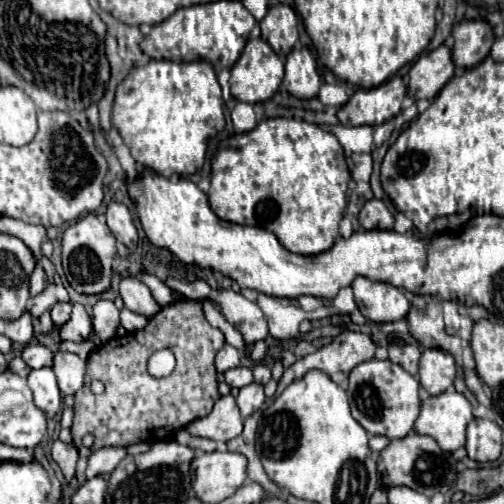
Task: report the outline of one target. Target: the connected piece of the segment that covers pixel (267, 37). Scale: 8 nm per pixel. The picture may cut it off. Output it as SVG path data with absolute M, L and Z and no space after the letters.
M276 3L260 21L262 39L278 53L286 55L298 41L298 15L292 7Z

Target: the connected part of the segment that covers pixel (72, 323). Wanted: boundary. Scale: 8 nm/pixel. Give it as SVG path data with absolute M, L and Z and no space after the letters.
M74 303L74 307L72 307L72 319L60 329L60 337L64 341L76 341L76 343L80 343L80 341L88 339L90 333L92 333L92 319L90 319L90 315L86 313L84 305Z

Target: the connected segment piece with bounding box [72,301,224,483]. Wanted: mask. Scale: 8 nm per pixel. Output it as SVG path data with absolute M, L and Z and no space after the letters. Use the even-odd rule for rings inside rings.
M174 301L162 307L142 331L116 337L102 349L94 351L88 359L86 383L76 393L74 403L72 437L80 453L76 479L80 483L86 481L84 471L92 451L102 447L128 447L138 441L148 443L154 439L168 439L172 431L178 431L190 421L208 415L214 401L220 397L214 355L222 349L222 345L224 333L206 321L200 301ZM158 349L170 349L178 359L176 369L168 379L152 379L148 375L146 363L150 353ZM94 379L100 379L106 385L102 395L94 395L90 391L90 383ZM88 433L94 435L94 445L84 449L82 437Z

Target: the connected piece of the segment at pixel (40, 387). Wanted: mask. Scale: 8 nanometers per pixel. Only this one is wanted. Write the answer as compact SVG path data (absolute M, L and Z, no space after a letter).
M34 369L28 375L28 385L34 393L34 403L38 409L46 413L46 417L54 417L62 407L62 395L56 383L56 375L52 369Z

